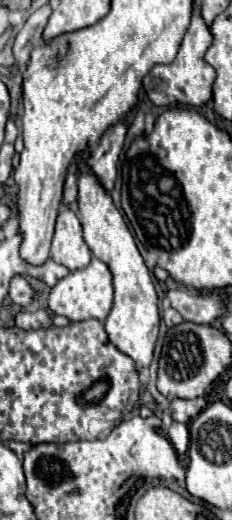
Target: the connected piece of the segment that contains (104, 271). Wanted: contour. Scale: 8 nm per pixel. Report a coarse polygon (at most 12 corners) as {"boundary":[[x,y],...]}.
{"boundary":[[104,262],[70,272],[50,290],[50,310],[104,322],[112,276]]}

